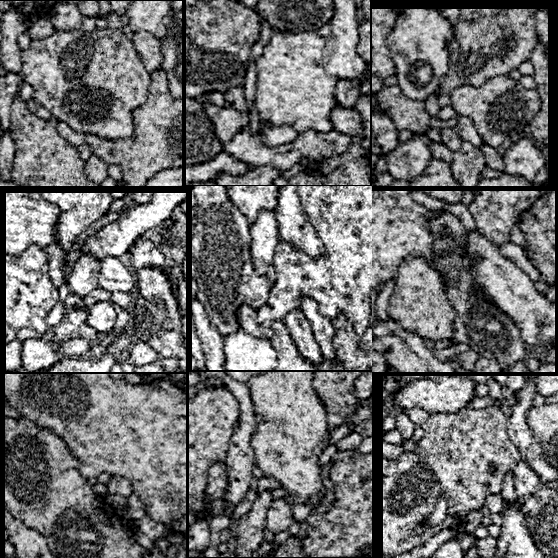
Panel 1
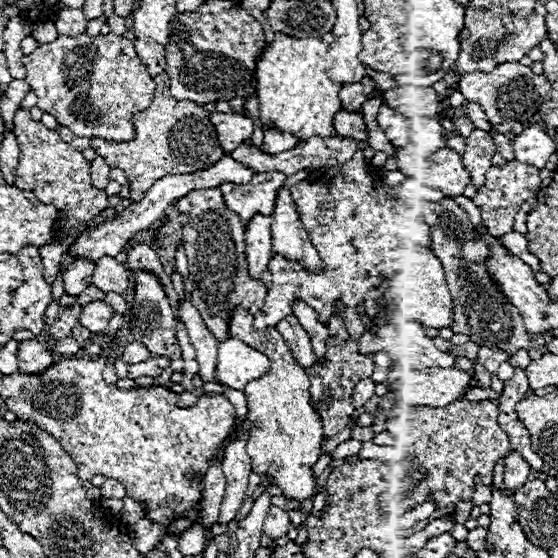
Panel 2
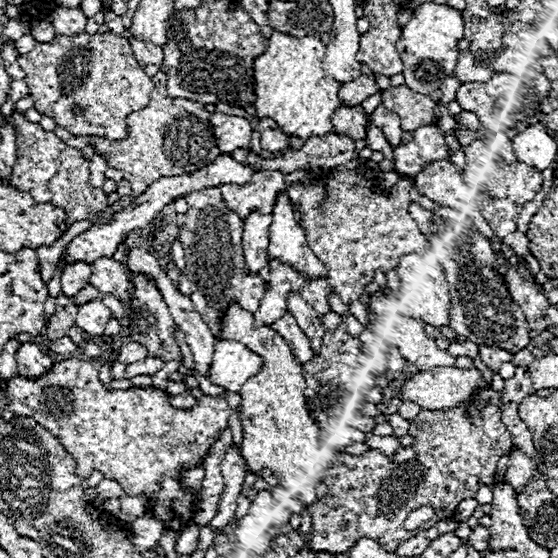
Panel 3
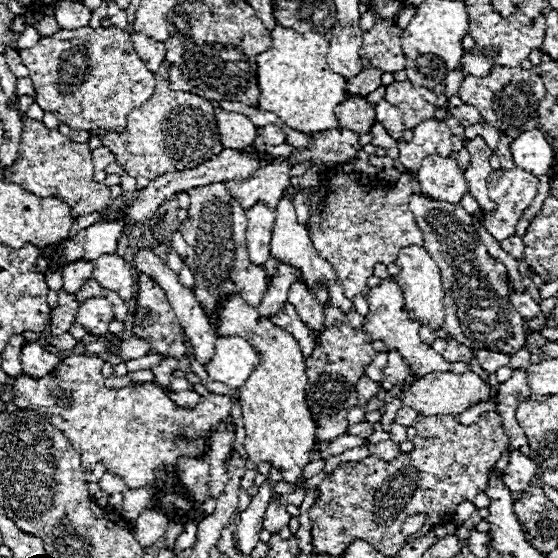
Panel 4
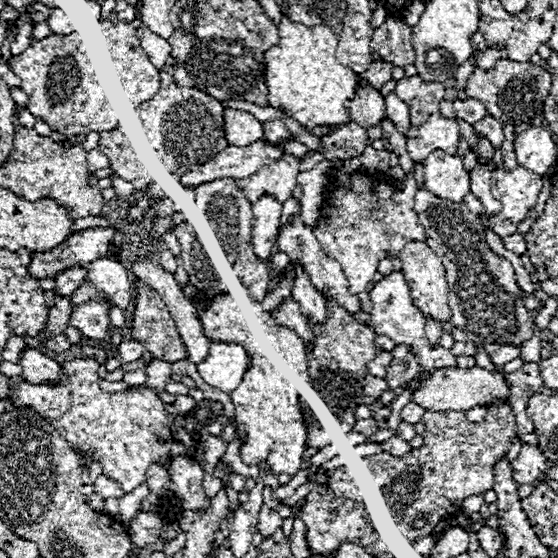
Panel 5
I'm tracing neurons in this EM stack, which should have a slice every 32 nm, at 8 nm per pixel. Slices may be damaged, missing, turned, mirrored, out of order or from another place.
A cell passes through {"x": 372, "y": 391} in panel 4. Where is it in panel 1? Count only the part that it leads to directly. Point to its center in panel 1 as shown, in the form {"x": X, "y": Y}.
{"x": 362, "y": 389}

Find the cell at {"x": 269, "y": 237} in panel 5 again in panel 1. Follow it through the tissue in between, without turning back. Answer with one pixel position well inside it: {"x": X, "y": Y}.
{"x": 264, "y": 236}

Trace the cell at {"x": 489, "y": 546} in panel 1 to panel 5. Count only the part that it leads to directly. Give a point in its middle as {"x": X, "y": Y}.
{"x": 490, "y": 540}

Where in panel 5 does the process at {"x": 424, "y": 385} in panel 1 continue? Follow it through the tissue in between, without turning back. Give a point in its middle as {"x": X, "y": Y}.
{"x": 448, "y": 389}

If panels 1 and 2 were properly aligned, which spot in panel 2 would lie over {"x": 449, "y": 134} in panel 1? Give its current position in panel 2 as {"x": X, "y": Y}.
{"x": 459, "y": 121}

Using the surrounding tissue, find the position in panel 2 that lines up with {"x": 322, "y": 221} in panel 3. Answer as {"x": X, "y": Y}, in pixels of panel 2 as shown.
{"x": 325, "y": 221}

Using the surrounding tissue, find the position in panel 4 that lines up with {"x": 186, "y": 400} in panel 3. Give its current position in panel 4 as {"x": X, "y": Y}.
{"x": 189, "y": 395}

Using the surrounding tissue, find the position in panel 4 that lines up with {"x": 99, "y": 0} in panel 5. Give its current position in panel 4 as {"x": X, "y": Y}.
{"x": 91, "y": 5}

